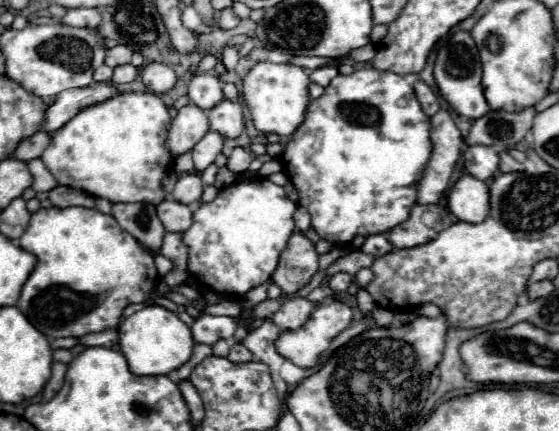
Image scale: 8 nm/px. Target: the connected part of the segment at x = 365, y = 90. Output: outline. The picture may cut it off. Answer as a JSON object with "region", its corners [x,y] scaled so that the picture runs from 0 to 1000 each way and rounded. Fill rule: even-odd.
{"region":[[[644,158],[637,162],[633,172],[626,176],[612,176],[605,172],[587,200],[583,200],[583,218],[572,223],[569,232],[555,237],[551,246],[551,274],[544,274],[544,283],[537,288],[537,297],[522,311],[508,357],[504,357],[504,376],[508,376],[508,390],[515,394],[519,413],[522,413],[522,427],[526,436],[533,441],[533,455],[537,455],[537,473],[555,492],[558,501],[558,529],[569,538],[572,552],[594,561],[594,566],[623,566],[630,561],[633,548],[648,543],[648,548],[662,548],[662,543],[683,543],[683,538],[694,538],[701,534],[708,520],[723,515],[733,497],[733,483],[741,478],[744,469],[744,422],[751,418],[755,399],[758,399],[758,385],[769,367],[769,353],[773,353],[773,334],[769,334],[769,283],[766,283],[766,269],[755,260],[744,223],[741,223],[741,209],[737,200],[726,190],[726,181],[705,172],[705,167],[680,167],[673,158]]]}

